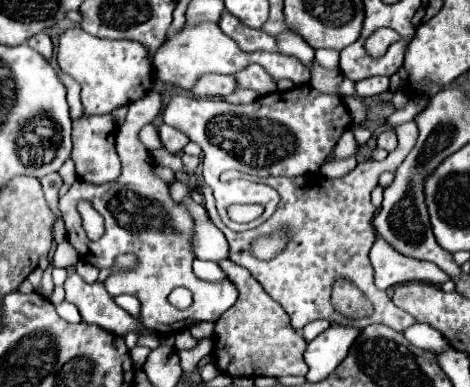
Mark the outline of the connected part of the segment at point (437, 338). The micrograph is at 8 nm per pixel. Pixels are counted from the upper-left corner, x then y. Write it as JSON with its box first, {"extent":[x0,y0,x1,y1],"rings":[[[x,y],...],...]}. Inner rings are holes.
{"extent":[403,324,449,352],"rings":[[[415,324],[415,326],[407,328],[403,334],[407,336],[407,340],[411,340],[411,344],[431,350],[431,352],[441,352],[443,348],[449,348],[447,338],[441,332],[437,332],[435,328],[431,328],[429,324]]]}

